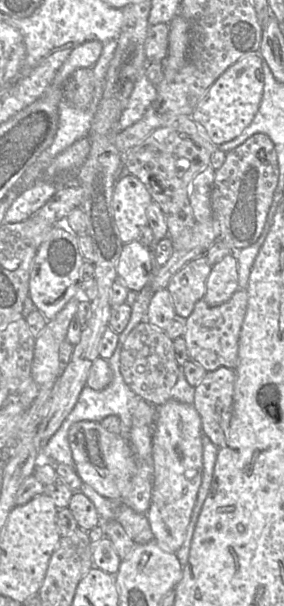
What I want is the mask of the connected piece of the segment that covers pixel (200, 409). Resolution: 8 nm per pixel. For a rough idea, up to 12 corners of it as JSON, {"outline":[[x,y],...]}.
{"outline":[[234,369],[207,372],[193,406],[202,432],[224,446],[232,417]]}

